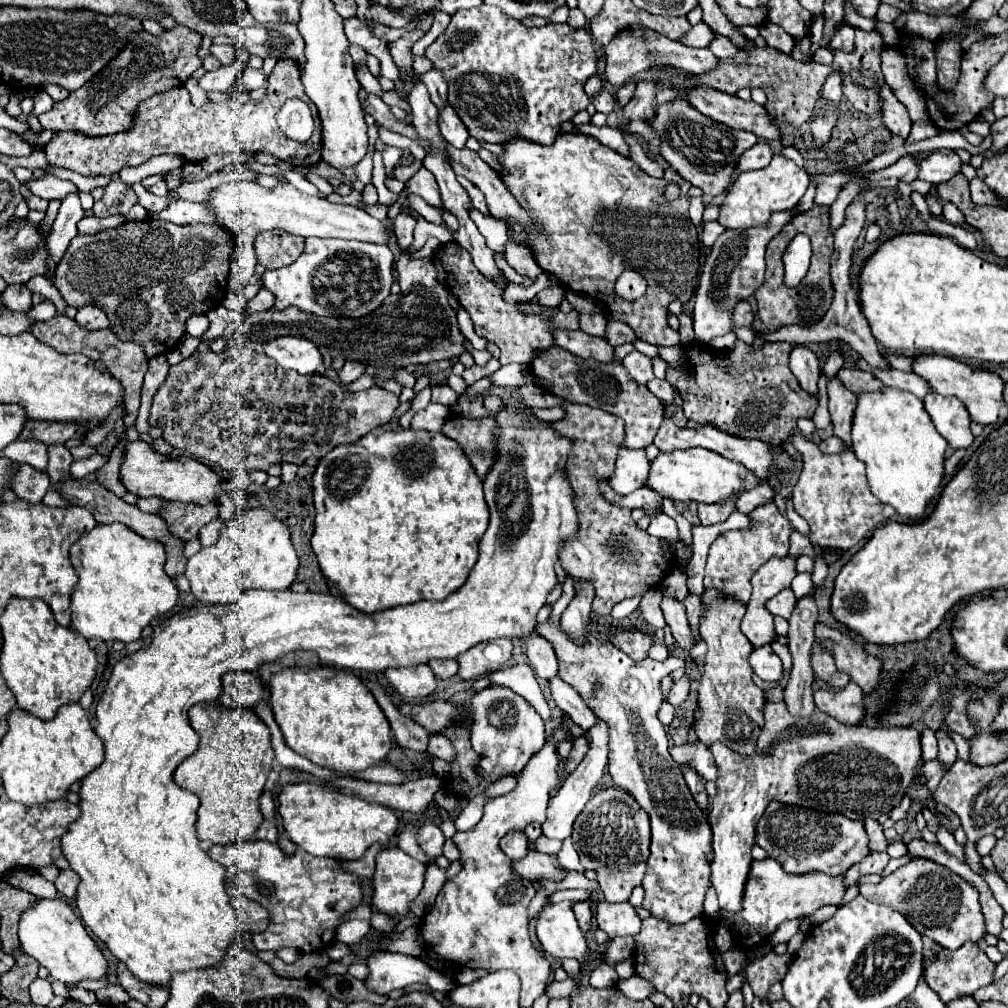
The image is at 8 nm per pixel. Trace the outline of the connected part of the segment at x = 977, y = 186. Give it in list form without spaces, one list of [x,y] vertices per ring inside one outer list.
[[[973,178],[971,182],[969,182],[969,186],[971,186],[971,200],[975,202],[975,204],[999,204],[999,202],[995,202],[995,198],[993,198],[993,194],[991,194],[991,190],[989,190],[989,186],[981,180],[981,178]]]

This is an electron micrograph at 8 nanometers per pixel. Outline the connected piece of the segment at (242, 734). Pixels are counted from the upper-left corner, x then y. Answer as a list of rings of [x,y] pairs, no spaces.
[[[195,704],[189,710],[189,720],[191,726],[197,730],[201,742],[197,752],[177,766],[173,778],[177,786],[197,794],[201,800],[201,806],[197,810],[197,836],[201,840],[211,840],[213,844],[235,844],[243,840],[253,840],[259,824],[263,822],[263,814],[259,810],[259,796],[273,764],[269,728],[251,708],[225,708],[221,704]]]

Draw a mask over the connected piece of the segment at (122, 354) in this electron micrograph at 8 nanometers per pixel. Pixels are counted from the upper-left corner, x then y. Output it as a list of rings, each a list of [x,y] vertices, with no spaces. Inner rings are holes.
[[[53,316],[47,322],[35,322],[35,326],[31,326],[29,330],[39,342],[53,346],[59,352],[81,352],[93,360],[101,360],[107,370],[111,374],[115,374],[115,378],[119,378],[123,382],[123,386],[127,386],[127,406],[125,406],[125,428],[131,428],[135,424],[137,418],[137,410],[139,410],[139,390],[147,372],[147,354],[141,350],[141,346],[137,346],[135,342],[121,342],[117,338],[117,334],[107,328],[107,330],[83,330],[79,328],[79,324],[67,316]]]

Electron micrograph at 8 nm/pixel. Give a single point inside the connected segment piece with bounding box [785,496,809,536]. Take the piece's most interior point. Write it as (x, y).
(798, 523)

